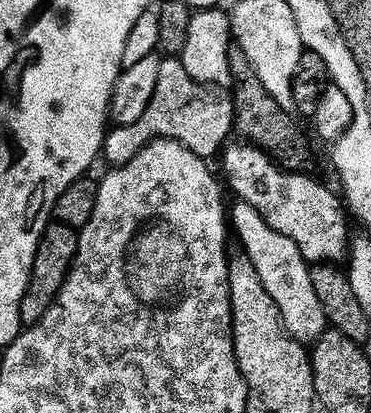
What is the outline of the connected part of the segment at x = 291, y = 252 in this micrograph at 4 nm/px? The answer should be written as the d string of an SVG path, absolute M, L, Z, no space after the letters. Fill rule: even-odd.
M241 201L234 203L228 211L228 223L238 234L242 242L241 250L252 261L252 269L260 277L260 285L268 289L268 297L278 310L278 318L282 320L282 327L294 339L303 345L313 344L314 340L322 336L327 330L326 314L316 298L316 289L312 289L312 277L306 258L300 253L300 249L288 237L272 229L268 222L252 207Z

